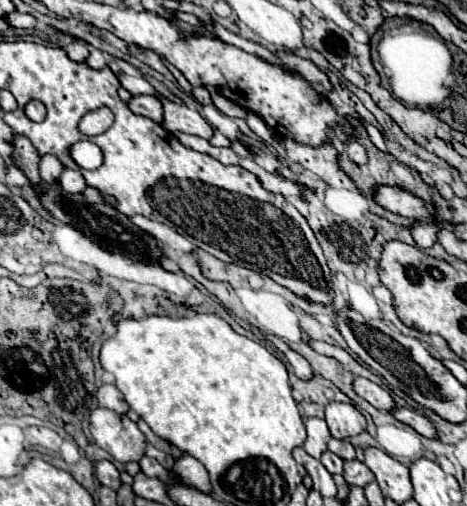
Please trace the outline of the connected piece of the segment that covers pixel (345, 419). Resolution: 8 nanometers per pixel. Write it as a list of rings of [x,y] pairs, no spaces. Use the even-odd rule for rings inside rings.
[[[328,403],[326,423],[336,439],[348,439],[366,429],[364,415],[352,403]]]

